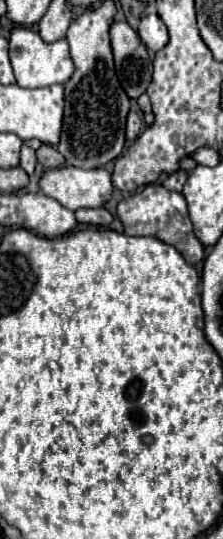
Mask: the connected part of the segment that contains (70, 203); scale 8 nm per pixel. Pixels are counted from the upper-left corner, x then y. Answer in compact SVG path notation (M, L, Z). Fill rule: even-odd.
M68 166L62 170L46 170L40 190L58 200L64 208L76 212L80 208L100 208L112 198L112 174L106 168L84 170Z

